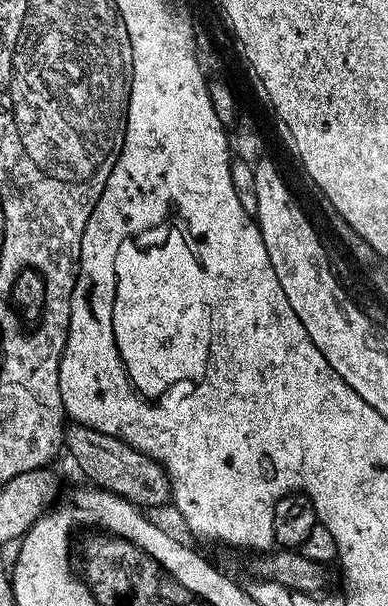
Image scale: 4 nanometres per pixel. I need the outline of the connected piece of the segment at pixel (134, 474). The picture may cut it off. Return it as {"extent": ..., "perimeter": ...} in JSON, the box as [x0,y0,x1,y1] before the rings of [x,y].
{"extent":[63,422,172,511],"perimeter":[[[72,422],[63,432],[63,442],[66,454],[71,454],[72,461],[90,484],[121,496],[144,511],[154,511],[172,500],[171,479],[162,464],[133,449],[125,441],[95,431],[84,423]]]}

